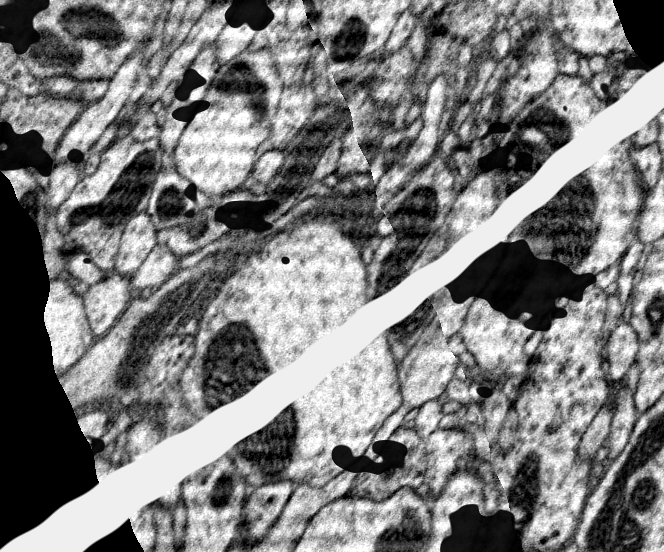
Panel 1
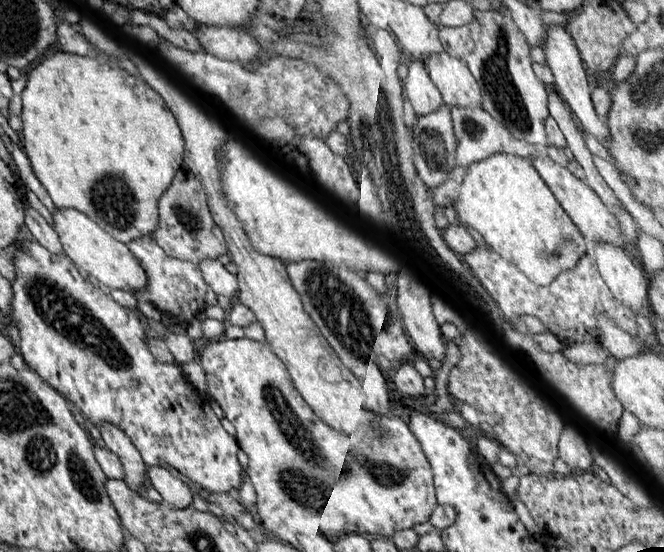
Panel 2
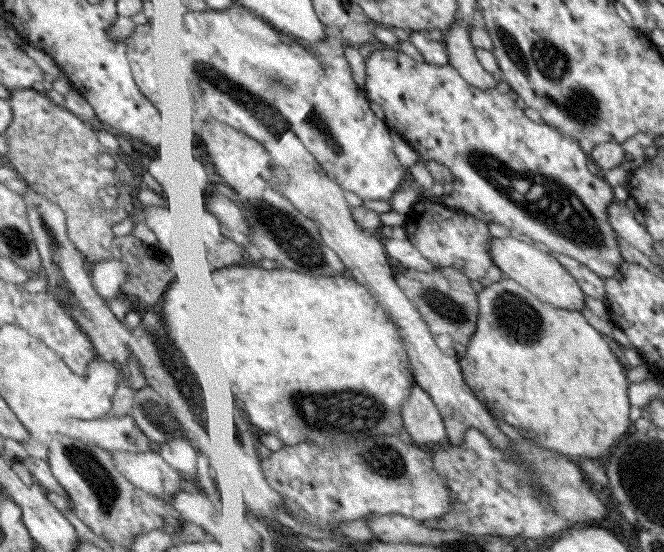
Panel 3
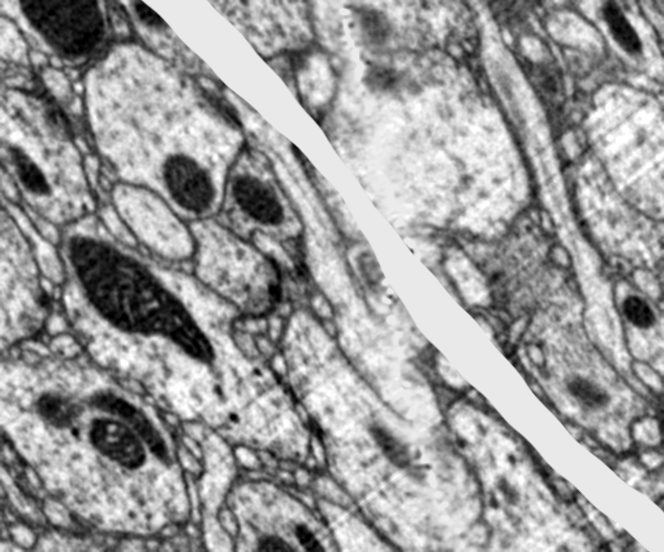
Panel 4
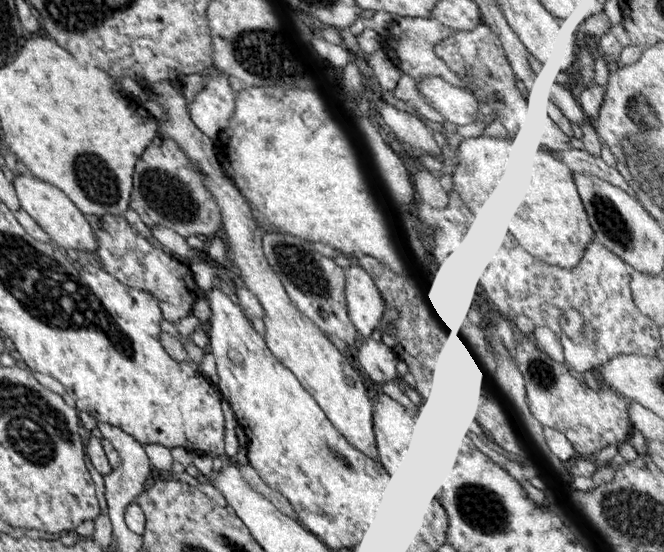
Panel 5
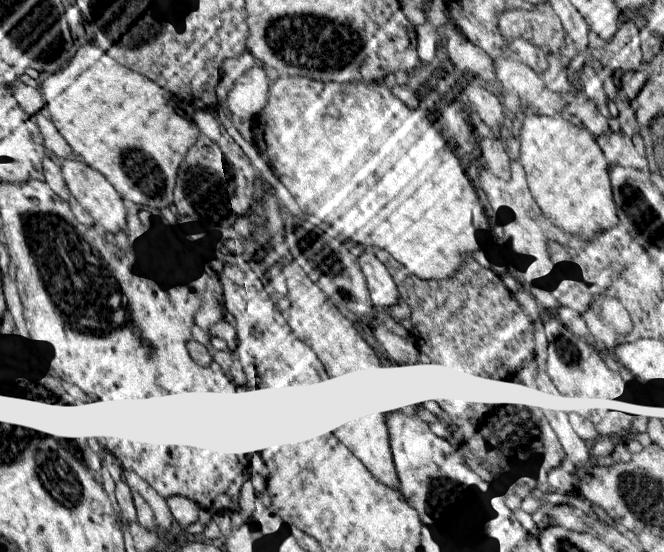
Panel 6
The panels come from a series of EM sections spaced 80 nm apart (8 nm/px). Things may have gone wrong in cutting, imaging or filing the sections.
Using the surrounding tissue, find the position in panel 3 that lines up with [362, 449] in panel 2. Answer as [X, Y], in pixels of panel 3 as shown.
[229, 96]

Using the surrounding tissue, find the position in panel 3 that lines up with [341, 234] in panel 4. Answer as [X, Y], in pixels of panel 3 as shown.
[351, 283]

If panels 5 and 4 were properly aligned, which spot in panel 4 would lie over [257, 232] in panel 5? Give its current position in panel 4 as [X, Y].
[342, 241]

